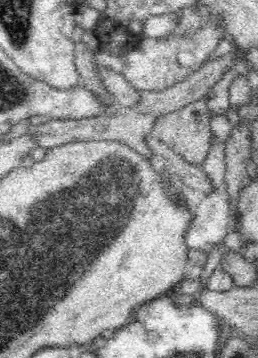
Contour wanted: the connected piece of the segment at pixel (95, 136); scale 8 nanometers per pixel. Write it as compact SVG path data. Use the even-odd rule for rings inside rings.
M233 48L225 55L207 61L199 70L192 72L183 82L179 82L162 91L141 90L141 100L132 107L119 106L113 113L103 113L96 117L85 117L84 119L51 119L40 125L31 125L25 133L33 135L37 146L49 149L61 144L83 140L117 140L129 145L129 148L137 150L143 156L151 155L151 149L147 145L147 136L153 134L153 124L159 116L165 116L169 112L181 110L192 102L198 101L206 96L210 89L223 78L223 74L235 66L238 58L242 58L242 50Z

